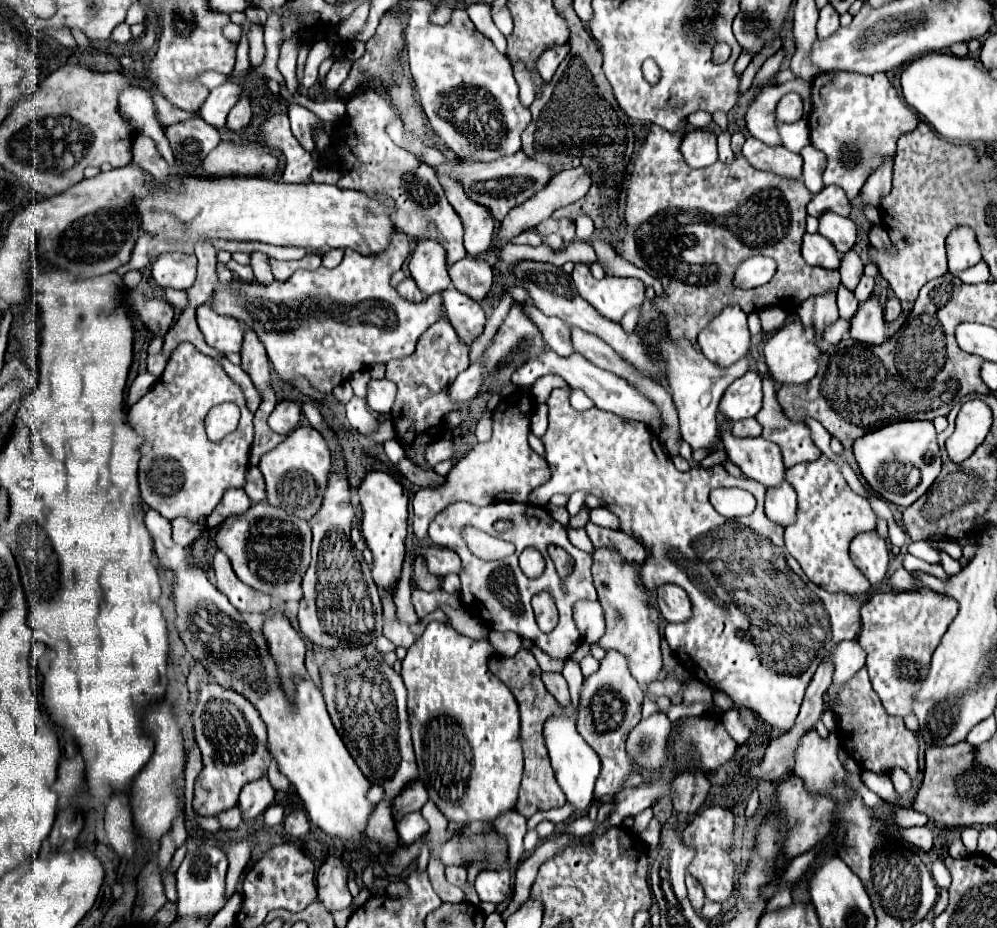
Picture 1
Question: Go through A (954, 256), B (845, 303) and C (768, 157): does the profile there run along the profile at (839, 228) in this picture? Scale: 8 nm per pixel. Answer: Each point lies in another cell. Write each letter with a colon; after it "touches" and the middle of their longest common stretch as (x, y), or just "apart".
A: apart
B: apart
C: apart

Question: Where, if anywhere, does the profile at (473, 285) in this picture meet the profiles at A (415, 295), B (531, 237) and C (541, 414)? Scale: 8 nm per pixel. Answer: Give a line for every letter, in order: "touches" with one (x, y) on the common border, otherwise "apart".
A: apart
B: apart
C: apart

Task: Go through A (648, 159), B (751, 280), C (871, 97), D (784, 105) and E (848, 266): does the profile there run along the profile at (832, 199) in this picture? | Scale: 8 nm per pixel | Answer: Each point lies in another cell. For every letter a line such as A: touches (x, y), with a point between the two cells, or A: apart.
A: touches (807, 204)
B: apart
C: touches (842, 189)
D: apart
E: apart

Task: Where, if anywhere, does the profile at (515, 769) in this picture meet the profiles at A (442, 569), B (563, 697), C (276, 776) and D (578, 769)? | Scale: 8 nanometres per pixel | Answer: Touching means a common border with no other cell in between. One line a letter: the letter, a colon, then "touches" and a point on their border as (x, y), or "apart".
A: apart
B: apart
C: apart
D: apart

